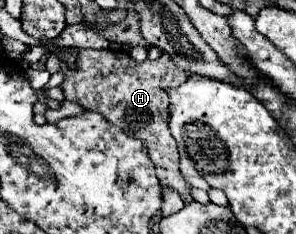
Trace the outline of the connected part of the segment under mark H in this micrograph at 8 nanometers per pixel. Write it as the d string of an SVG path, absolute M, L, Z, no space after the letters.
M77 50L77 68L69 68L61 54L51 52L45 68L51 74L61 72L65 76L59 86L65 100L103 114L111 124L121 126L125 134L139 138L147 148L161 186L177 190L185 206L193 202L191 184L179 172L179 152L169 132L169 98L165 92L165 86L181 86L187 80L185 70L179 70L167 54L161 54L157 60L135 62L125 50Z

